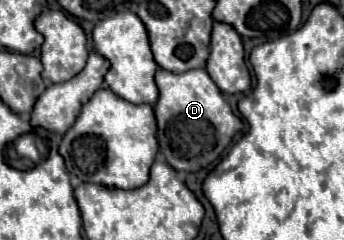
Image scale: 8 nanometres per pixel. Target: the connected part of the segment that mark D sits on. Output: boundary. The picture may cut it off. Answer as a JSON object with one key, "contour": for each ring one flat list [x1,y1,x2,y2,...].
{"contour":[[158,69,156,85,160,89,158,103,154,105,158,117,156,139,160,145,160,153,176,171,194,173,208,167,224,153,232,137,242,131,242,119,232,113,222,91,212,81,206,69,190,69,184,73]]}

